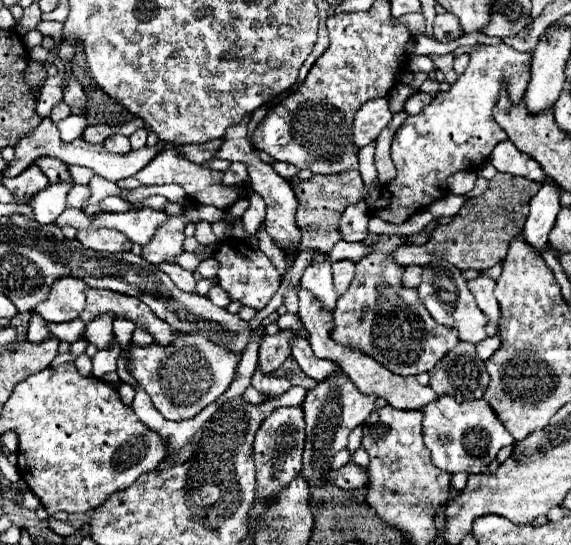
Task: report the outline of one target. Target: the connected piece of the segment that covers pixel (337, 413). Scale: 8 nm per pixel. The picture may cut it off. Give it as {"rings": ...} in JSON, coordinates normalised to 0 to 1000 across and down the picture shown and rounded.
{"rings":[[[599,679],[592,686],[578,686],[574,697],[567,694],[564,701],[553,705],[553,712],[539,716],[539,727],[529,738],[536,760],[536,822],[532,822],[529,873],[536,873],[543,888],[567,888],[560,873],[574,873],[581,837],[599,822],[606,822],[609,796],[648,763],[658,730],[662,727],[641,727],[627,719],[609,686]]]}

